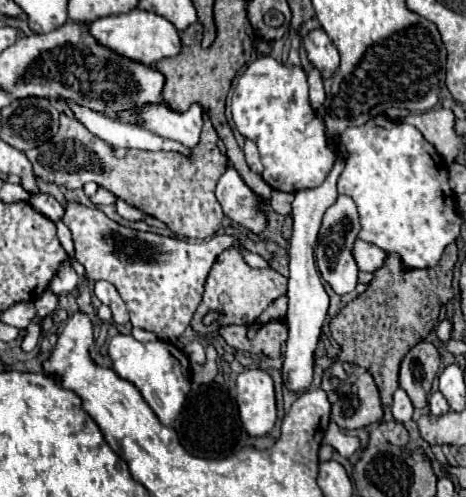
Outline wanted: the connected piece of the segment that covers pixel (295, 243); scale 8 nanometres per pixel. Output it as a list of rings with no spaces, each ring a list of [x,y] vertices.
[[[336,151],[336,161],[332,171],[328,173],[326,181],[318,187],[298,191],[296,199],[292,203],[292,219],[294,229],[290,237],[290,277],[288,277],[288,313],[284,317],[288,325],[288,341],[286,341],[286,355],[284,355],[284,367],[282,367],[282,379],[290,391],[306,391],[312,383],[312,369],[314,369],[314,351],[318,347],[318,337],[322,331],[322,325],[326,321],[328,313],[328,293],[324,291],[324,285],[320,281],[320,275],[316,271],[314,263],[314,245],[318,239],[318,229],[322,223],[324,211],[336,201],[336,181],[344,169],[342,153]]]

